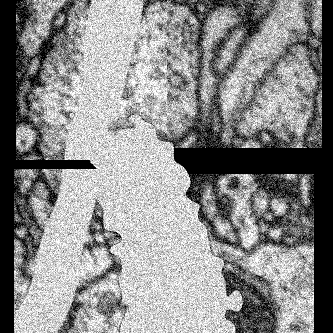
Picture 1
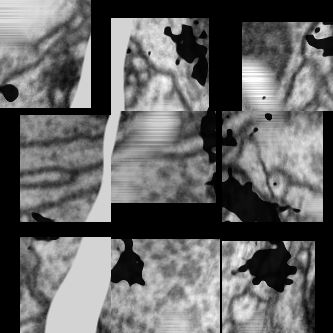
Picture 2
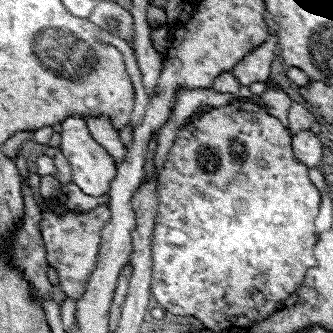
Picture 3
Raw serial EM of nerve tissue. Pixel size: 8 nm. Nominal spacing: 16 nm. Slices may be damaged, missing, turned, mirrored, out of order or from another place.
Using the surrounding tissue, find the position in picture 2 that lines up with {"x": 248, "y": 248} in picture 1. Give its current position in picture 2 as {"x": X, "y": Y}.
{"x": 169, "y": 76}

